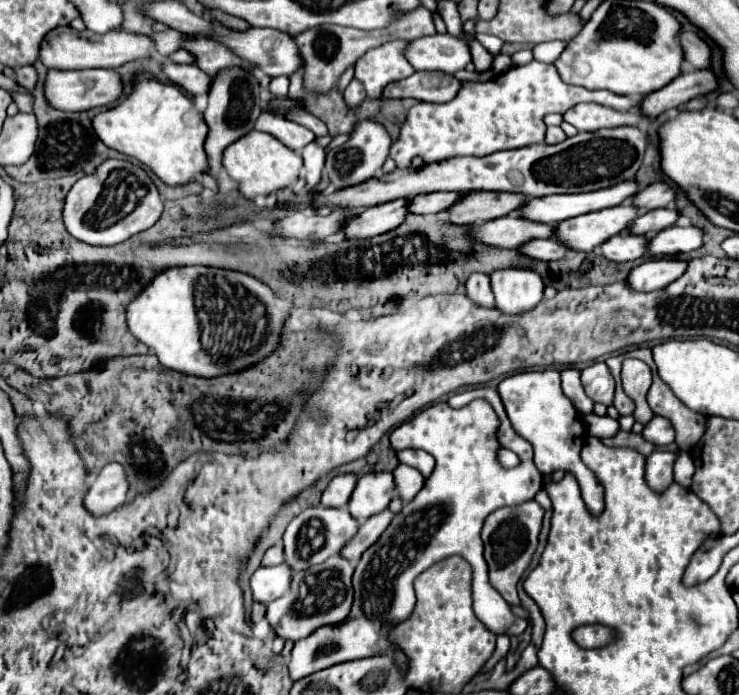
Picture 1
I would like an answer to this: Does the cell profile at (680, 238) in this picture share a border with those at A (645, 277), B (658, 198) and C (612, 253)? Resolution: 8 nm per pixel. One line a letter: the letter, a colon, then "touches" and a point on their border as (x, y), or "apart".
A: touches (664, 256)
B: apart
C: touches (648, 244)

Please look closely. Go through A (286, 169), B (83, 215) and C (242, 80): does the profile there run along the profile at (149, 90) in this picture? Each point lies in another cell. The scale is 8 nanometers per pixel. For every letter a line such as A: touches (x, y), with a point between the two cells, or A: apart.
A: apart
B: touches (139, 164)
C: touches (204, 141)

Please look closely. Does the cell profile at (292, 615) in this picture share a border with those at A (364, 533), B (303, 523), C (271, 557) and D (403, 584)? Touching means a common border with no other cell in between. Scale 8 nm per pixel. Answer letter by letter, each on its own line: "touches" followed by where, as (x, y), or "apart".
A: touches (347, 559)
B: touches (316, 564)
C: apart
D: touches (345, 619)

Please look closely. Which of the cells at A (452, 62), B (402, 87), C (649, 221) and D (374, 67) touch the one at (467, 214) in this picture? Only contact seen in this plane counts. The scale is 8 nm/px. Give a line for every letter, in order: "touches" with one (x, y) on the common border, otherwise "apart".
A: apart
B: apart
C: apart
D: apart

